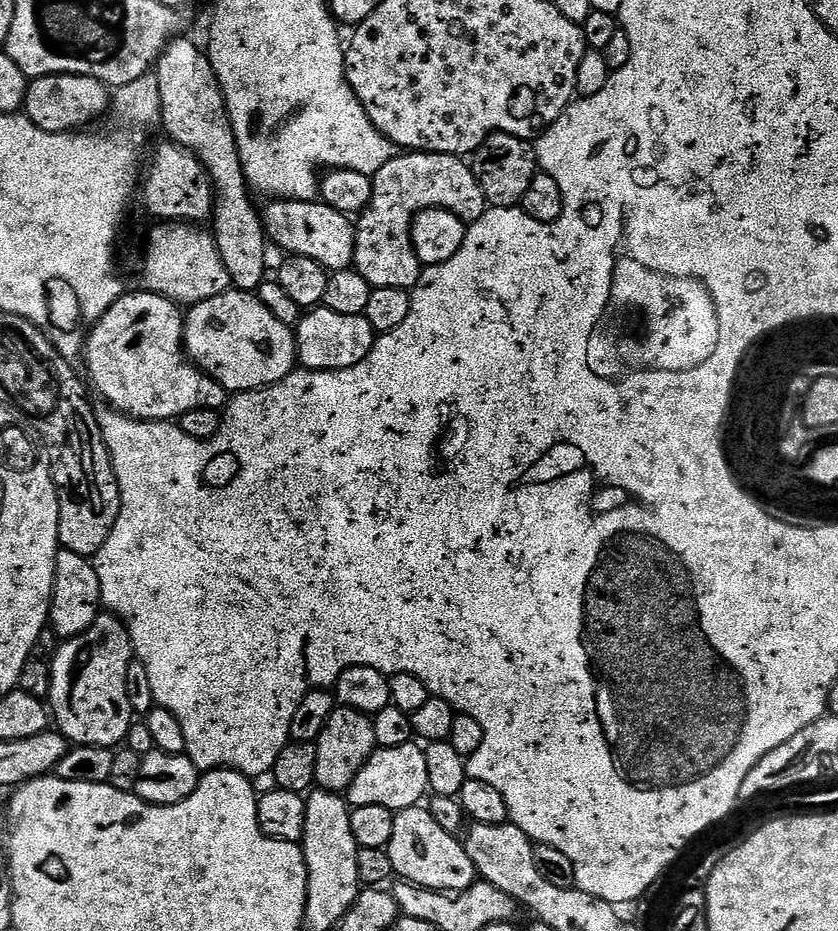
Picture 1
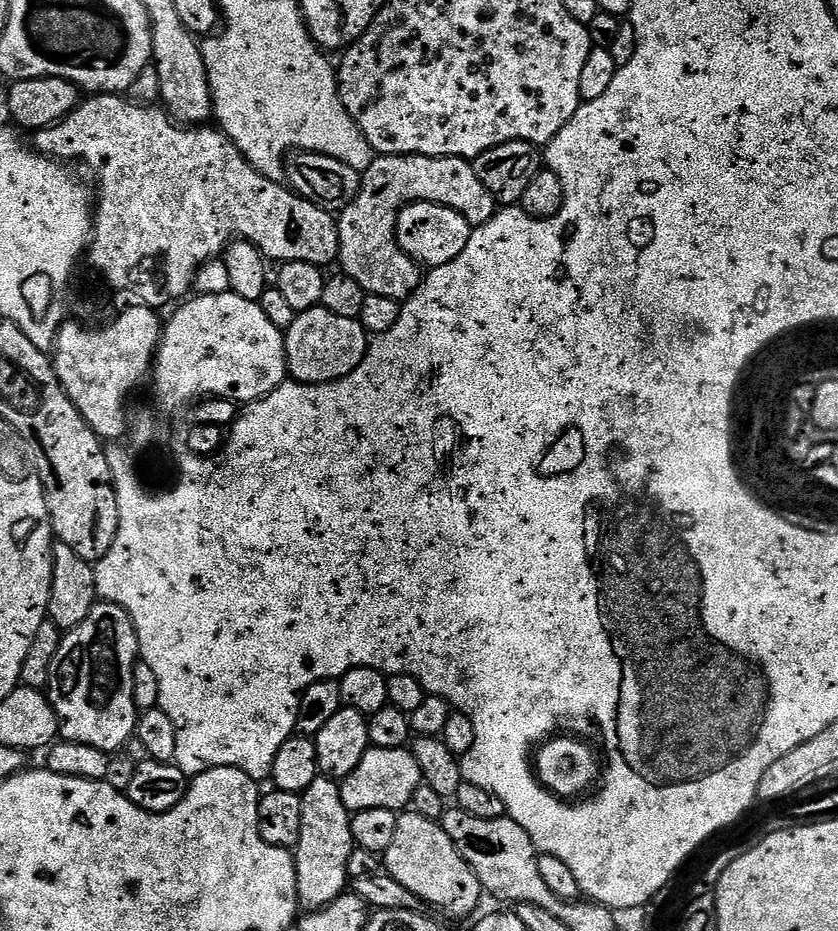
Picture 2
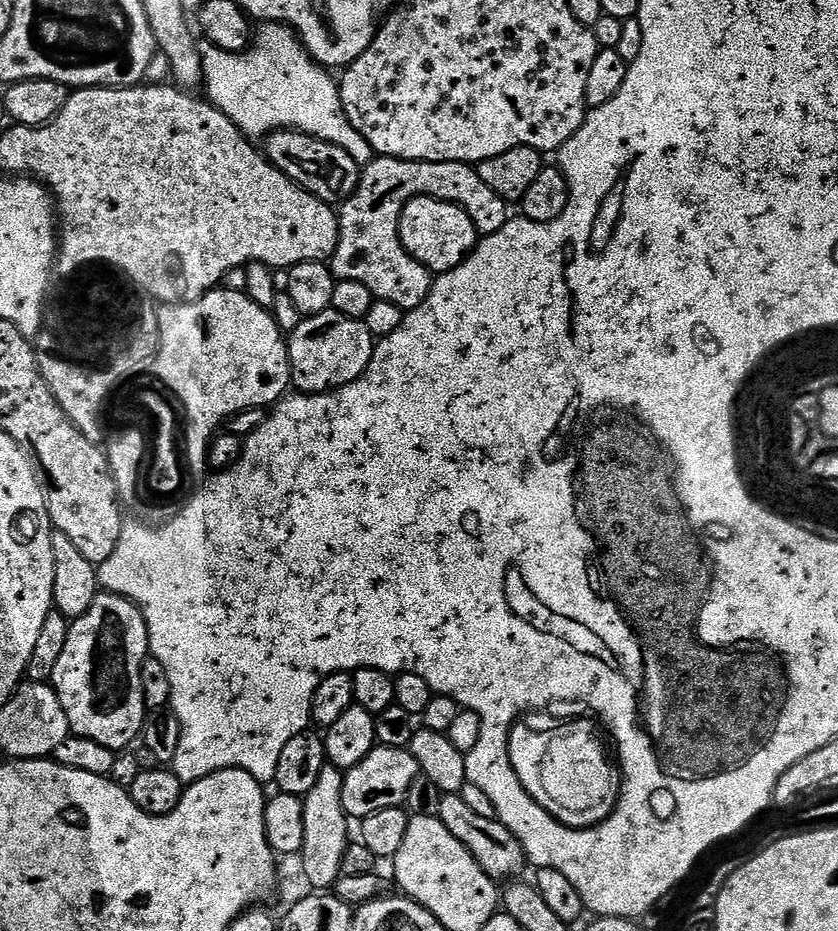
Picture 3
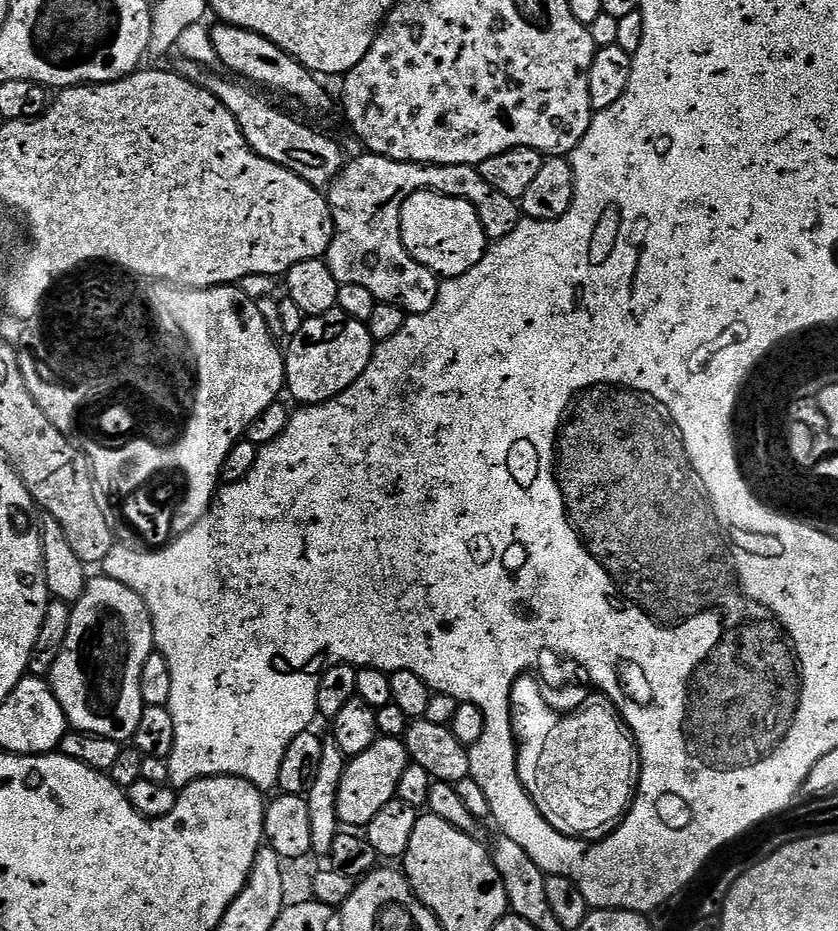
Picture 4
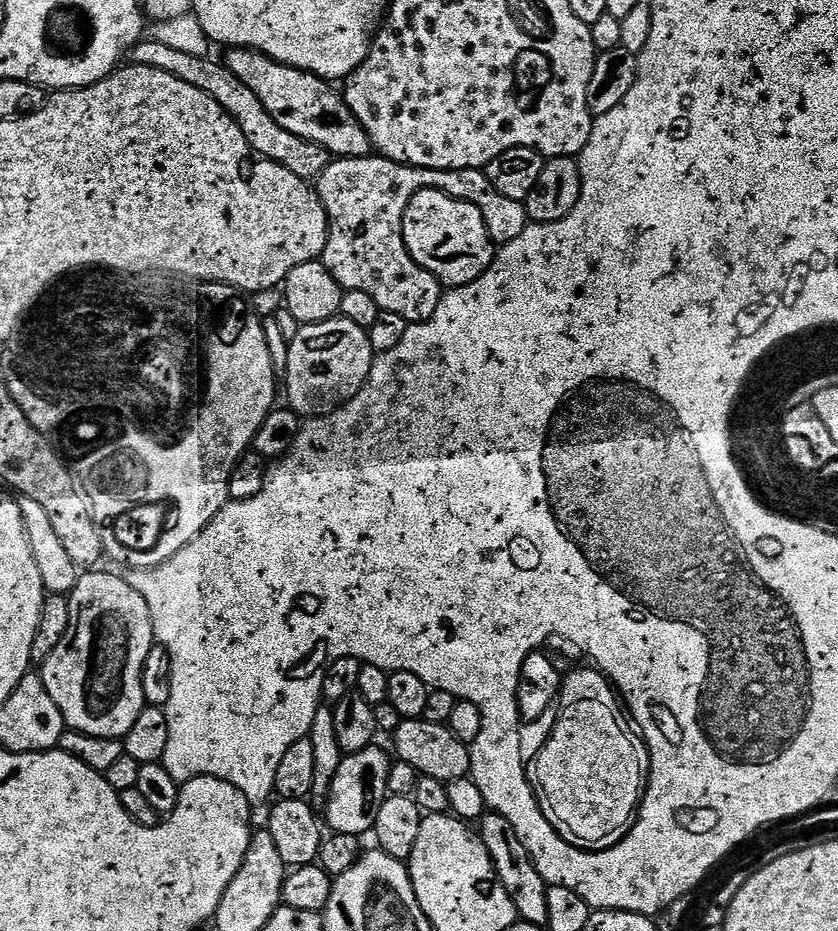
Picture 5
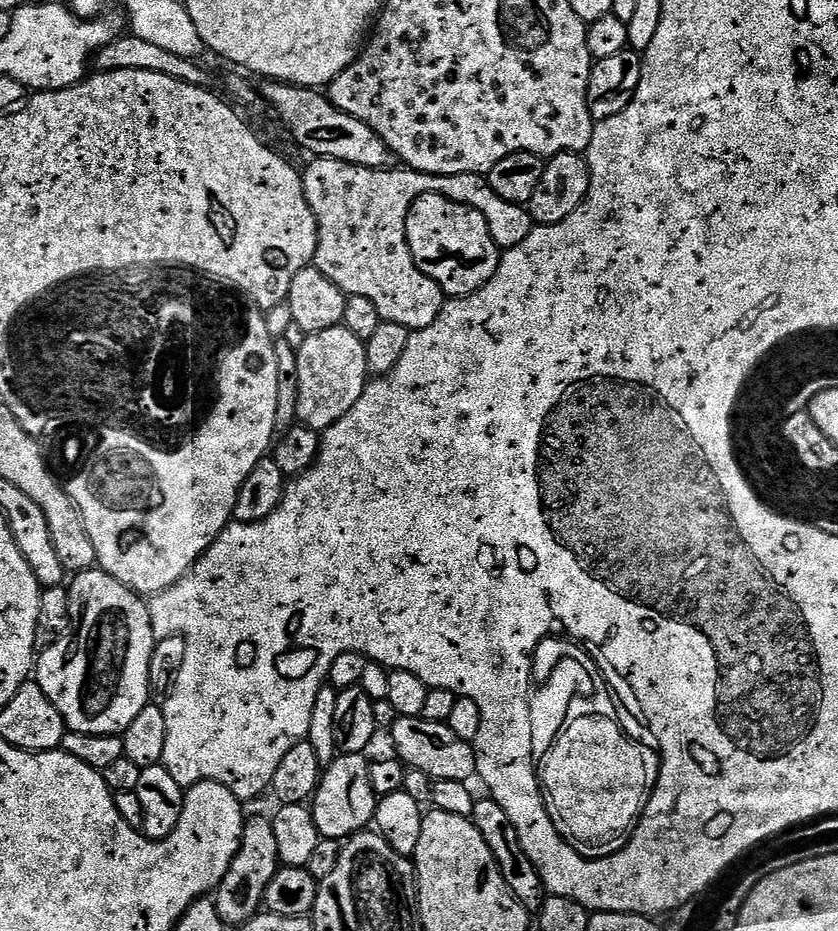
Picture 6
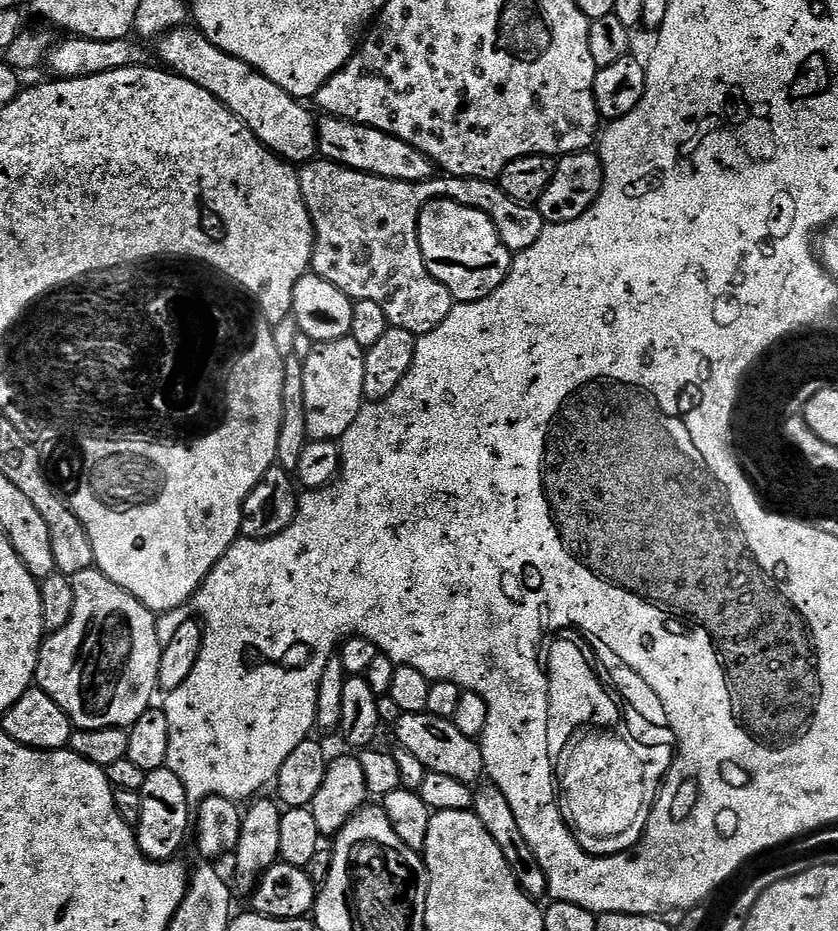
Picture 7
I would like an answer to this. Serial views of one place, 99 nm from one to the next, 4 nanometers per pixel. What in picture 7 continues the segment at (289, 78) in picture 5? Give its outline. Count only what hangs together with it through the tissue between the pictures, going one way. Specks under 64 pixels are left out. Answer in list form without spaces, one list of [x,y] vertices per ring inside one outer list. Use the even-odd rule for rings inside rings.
[[[325,115],[323,119],[324,121],[321,119],[318,124],[318,152],[323,159],[331,160],[333,164],[341,164],[344,168],[352,168],[356,172],[365,172],[387,180],[421,184],[424,180],[433,179],[432,159],[422,154],[422,150],[410,146],[410,142],[402,142],[402,138],[394,138],[370,126],[340,120],[337,116]]]

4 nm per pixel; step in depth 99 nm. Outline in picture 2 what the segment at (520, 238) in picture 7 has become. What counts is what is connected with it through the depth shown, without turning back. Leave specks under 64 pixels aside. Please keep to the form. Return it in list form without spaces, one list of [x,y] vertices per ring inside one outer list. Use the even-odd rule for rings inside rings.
[[[377,155],[373,159],[372,165],[362,174],[360,182],[360,189],[358,194],[354,198],[354,202],[350,202],[350,206],[346,206],[344,211],[339,213],[338,227],[340,229],[340,255],[338,257],[338,264],[341,264],[343,275],[354,278],[354,282],[358,282],[358,286],[364,288],[365,293],[373,296],[385,296],[386,298],[394,298],[398,301],[405,301],[409,296],[418,290],[422,279],[421,265],[416,261],[411,260],[410,257],[405,254],[400,248],[400,243],[396,240],[396,223],[398,222],[398,214],[403,210],[407,204],[414,204],[416,202],[430,202],[431,204],[441,204],[446,206],[450,210],[454,210],[458,214],[462,214],[462,218],[466,218],[466,222],[471,224],[473,228],[481,228],[486,222],[490,222],[490,218],[496,215],[498,211],[498,205],[496,199],[490,194],[490,190],[486,190],[486,186],[482,186],[482,182],[478,182],[478,174],[474,174],[471,163],[464,160],[460,156],[382,156]]]

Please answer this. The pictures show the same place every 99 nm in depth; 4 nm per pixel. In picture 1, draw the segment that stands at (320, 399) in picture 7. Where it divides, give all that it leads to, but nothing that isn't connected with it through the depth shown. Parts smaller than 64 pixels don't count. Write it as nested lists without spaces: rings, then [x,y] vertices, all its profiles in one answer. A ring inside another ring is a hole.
[[[317,306],[307,314],[301,315],[300,323],[295,325],[296,355],[301,369],[310,372],[341,372],[354,366],[370,354],[377,333],[364,315],[334,314],[334,310]]]

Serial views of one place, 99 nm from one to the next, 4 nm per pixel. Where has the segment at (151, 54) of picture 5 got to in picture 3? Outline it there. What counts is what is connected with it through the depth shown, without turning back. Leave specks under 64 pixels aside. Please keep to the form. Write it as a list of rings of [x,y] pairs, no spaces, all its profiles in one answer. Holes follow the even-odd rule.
[[[281,130],[271,133],[263,141],[262,151],[276,169],[286,174],[286,178],[290,178],[298,187],[305,188],[311,196],[317,196],[323,204],[343,204],[352,197],[360,181],[361,165],[356,164],[346,150],[301,132]]]

